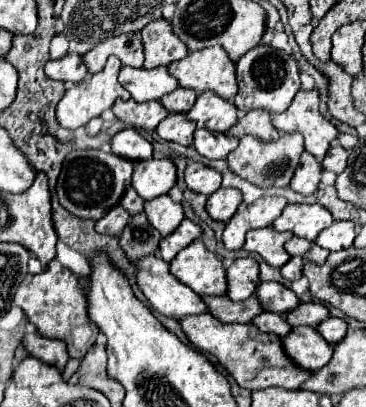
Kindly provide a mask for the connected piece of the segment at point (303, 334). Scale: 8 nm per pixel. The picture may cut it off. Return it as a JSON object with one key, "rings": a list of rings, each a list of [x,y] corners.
{"rings":[[[311,326],[291,328],[291,332],[281,338],[281,346],[299,368],[309,372],[323,368],[333,356],[333,346],[327,344]]]}

